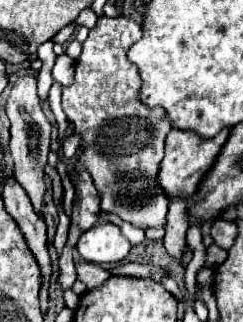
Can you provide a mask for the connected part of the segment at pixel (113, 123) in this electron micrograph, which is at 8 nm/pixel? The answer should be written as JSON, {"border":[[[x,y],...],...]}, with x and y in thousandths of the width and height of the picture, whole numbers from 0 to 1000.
{"border":[[[412,56],[337,137],[305,261],[255,280],[255,335],[313,391],[305,410],[337,416],[346,472],[321,484],[313,522],[354,522],[379,540],[420,615],[420,652],[461,658],[568,708],[675,708],[691,615],[650,590],[642,559],[675,429],[708,391],[667,342],[617,342],[568,317],[584,255],[568,217],[535,205],[519,155],[576,112],[584,87],[543,56]]]}

